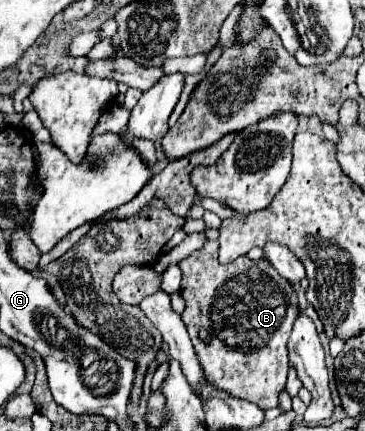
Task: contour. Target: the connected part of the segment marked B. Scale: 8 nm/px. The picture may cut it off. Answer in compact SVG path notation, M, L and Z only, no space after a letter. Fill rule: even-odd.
M207 239L201 249L179 261L183 271L181 297L185 299L181 319L209 382L263 410L277 407L277 395L287 381L287 339L299 313L297 295L291 283L287 283L271 263L265 263L265 259L251 261L249 257L239 257L233 261L233 267L221 265L217 249L219 243ZM199 327L211 331L211 345L199 343Z

